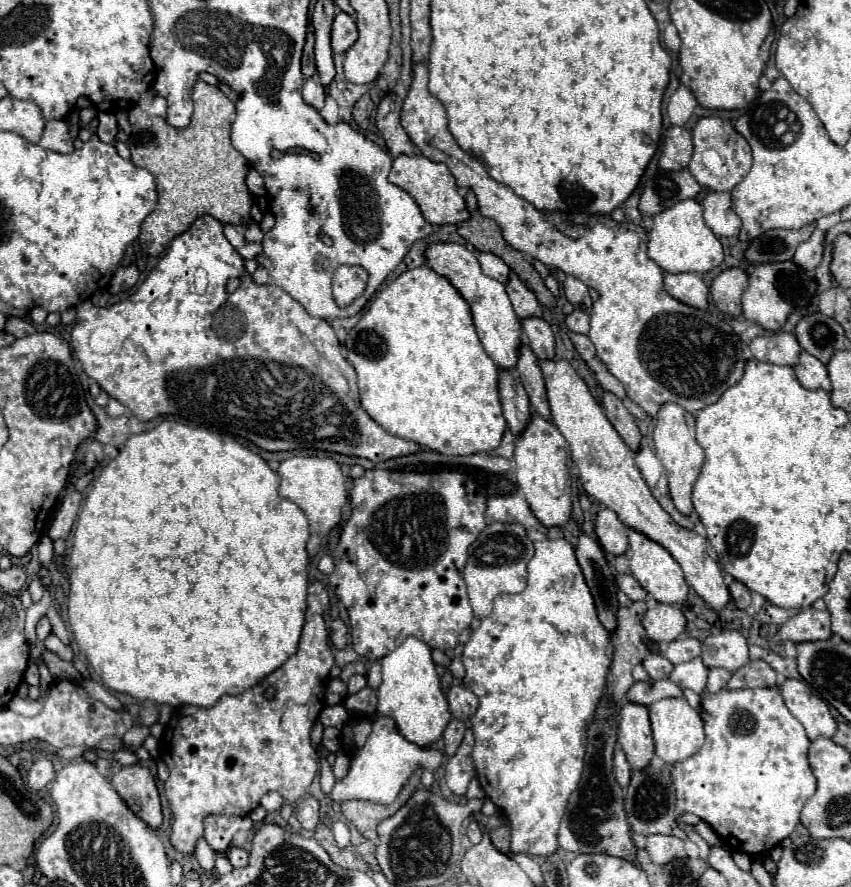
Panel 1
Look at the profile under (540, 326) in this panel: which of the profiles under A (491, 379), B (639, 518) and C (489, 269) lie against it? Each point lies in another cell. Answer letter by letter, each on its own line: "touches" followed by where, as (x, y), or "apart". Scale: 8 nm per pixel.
A: apart
B: touches (546, 358)
C: apart

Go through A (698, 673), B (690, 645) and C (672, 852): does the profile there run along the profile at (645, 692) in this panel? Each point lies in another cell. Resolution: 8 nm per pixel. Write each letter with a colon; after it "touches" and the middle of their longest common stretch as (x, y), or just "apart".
A: touches (675, 683)
B: apart
C: apart

